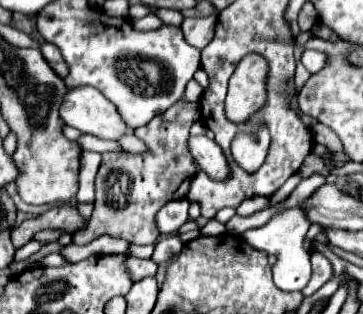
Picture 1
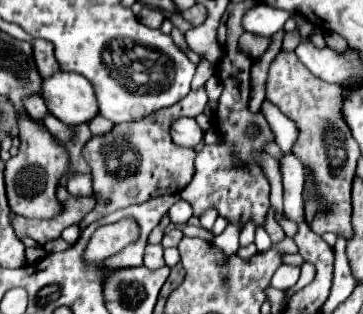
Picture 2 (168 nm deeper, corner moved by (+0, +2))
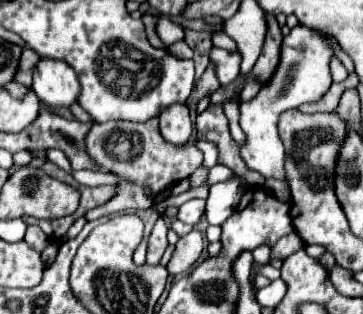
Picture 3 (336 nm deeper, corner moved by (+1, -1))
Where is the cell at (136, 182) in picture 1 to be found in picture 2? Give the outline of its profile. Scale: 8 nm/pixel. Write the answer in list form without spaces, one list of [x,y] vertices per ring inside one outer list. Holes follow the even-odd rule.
[[[204,86],[198,88],[194,94],[186,96],[186,100],[180,100],[178,104],[170,108],[162,108],[158,112],[152,112],[146,118],[134,120],[134,122],[122,122],[112,128],[112,132],[104,136],[92,136],[86,146],[82,148],[84,160],[92,168],[94,176],[94,194],[96,194],[96,208],[86,214],[80,222],[80,228],[84,230],[86,224],[112,214],[120,208],[142,204],[154,196],[162,194],[176,194],[180,192],[194,176],[194,148],[180,148],[170,138],[170,124],[182,116],[198,116],[204,112],[204,106],[208,102]]]

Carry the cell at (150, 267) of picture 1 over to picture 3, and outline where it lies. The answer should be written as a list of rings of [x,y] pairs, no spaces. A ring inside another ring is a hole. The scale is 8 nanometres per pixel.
[[[163,217],[155,223],[153,233],[149,237],[149,247],[147,247],[147,263],[149,265],[157,265],[161,261],[163,251],[167,249],[167,225],[163,221]]]

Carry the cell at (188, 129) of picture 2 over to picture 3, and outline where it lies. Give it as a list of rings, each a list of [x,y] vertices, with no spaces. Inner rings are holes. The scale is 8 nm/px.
[[[171,105],[159,113],[159,127],[165,141],[173,145],[185,145],[193,135],[193,123],[189,119],[189,109],[185,105]]]

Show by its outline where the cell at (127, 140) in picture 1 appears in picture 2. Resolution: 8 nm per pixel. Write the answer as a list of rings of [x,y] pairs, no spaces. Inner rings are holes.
[[[94,116],[90,122],[88,122],[88,126],[90,126],[90,132],[92,134],[106,134],[114,124],[110,122],[110,120],[106,120],[106,118],[102,118],[102,116]]]

